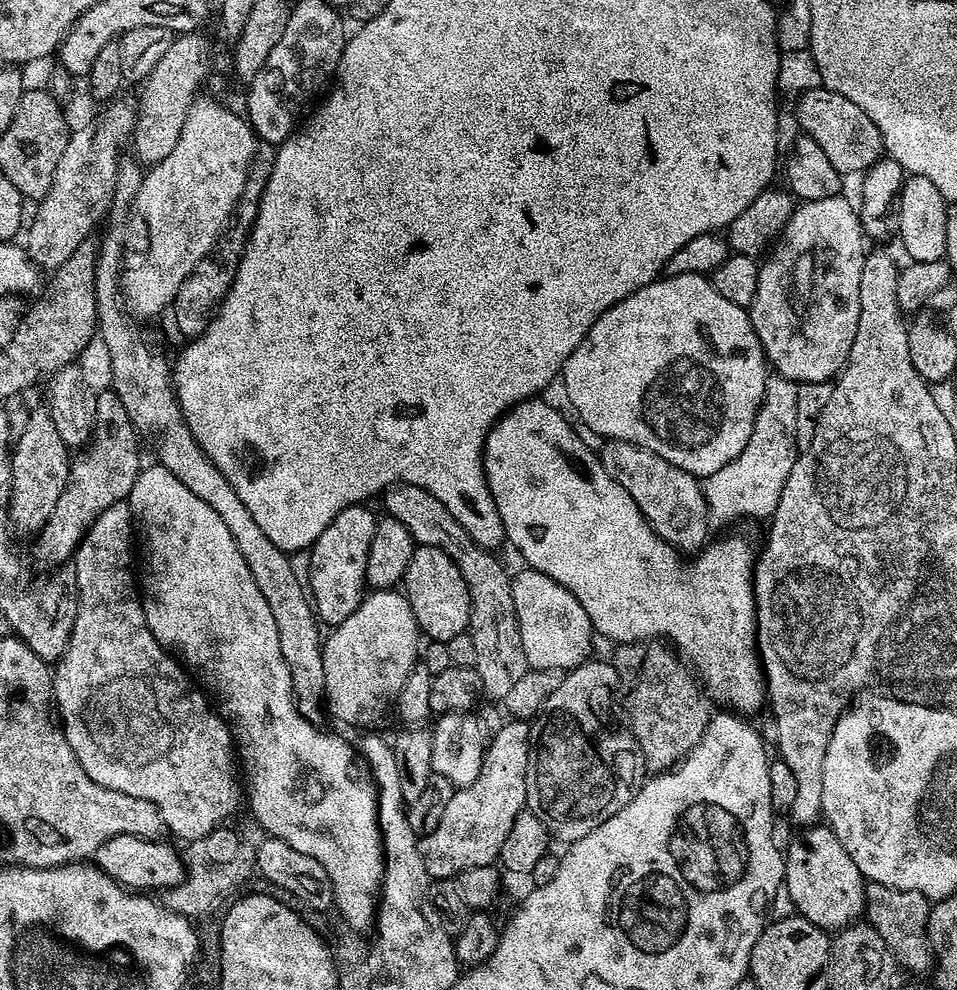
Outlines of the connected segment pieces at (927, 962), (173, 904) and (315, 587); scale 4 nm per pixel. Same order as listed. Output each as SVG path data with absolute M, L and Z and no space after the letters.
M870 882L865 885L865 919L878 934L882 936L882 942L886 942L886 946L892 952L893 958L901 969L904 968L908 972L924 972L933 967L934 952L924 941L924 932L926 933L926 925L928 922L928 910L930 901L928 897L918 894L914 890L898 890L890 886L882 886L881 883Z
M248 822L245 828L228 828L229 826L221 826L215 828L210 834L206 834L202 838L191 841L187 845L188 856L183 857L184 861L184 880L178 886L167 889L163 893L162 903L169 908L171 912L177 912L189 918L197 918L196 916L208 916L215 910L216 904L223 902L227 896L235 897L237 895L236 887L244 884L248 880L248 875L253 875L256 867L256 851L262 841L266 839L266 833L259 824Z
M368 506L347 508L336 515L334 522L330 522L326 530L322 530L320 537L312 545L306 584L310 589L310 600L314 605L315 615L321 625L341 624L343 620L350 618L350 614L354 614L354 610L364 599L366 558L370 554L370 542L374 539L377 519L377 513L372 513Z

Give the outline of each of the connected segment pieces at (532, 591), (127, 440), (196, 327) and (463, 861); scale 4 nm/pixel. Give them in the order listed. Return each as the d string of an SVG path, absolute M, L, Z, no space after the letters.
M525 567L523 571L517 576L515 573L511 582L522 650L528 659L529 669L571 670L585 663L593 655L594 629L578 598L574 598L570 590L554 582L554 578L538 570Z
M111 390L97 391L96 394L96 413L94 414L94 426L92 427L92 435L83 450L77 451L75 453L74 459L70 464L70 471L68 473L68 485L62 490L61 496L58 498L57 504L54 505L54 510L50 514L50 518L46 518L44 525L40 527L38 535L35 537L36 540L36 556L40 563L42 564L60 564L56 566L64 566L64 564L73 559L76 554L76 547L79 546L84 541L84 535L88 532L88 527L92 525L93 522L98 518L98 514L102 514L102 510L106 510L110 506L119 504L121 502L127 501L130 490L134 490L134 482L138 478L140 469L142 467L142 461L140 461L140 440L141 437L136 431L136 427L130 422L130 414L126 414L126 406L122 406L122 398L118 398L118 394Z
M263 142L257 143L256 153L251 166L248 168L246 184L236 203L234 218L225 224L212 251L206 254L206 258L202 258L202 262L198 262L198 266L194 266L190 278L186 278L186 282L182 282L176 299L171 303L175 313L178 314L179 329L182 330L185 338L195 338L204 333L208 321L216 315L224 296L234 282L244 248L248 244L248 235L251 234L256 221L258 206L262 202L262 194L266 190L266 182L274 170L275 157L276 148L273 145Z
M509 719L502 730L487 741L477 780L453 791L438 827L423 837L420 853L432 880L455 878L462 870L470 870L470 866L497 863L502 842L506 842L506 834L510 834L510 826L514 826L514 818L525 811L528 802L526 774L531 745L532 730L526 720Z

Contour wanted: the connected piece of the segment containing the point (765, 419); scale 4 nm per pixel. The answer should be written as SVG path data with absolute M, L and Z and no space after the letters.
M769 375L764 387L764 401L756 415L750 442L746 442L746 450L742 450L734 462L726 462L722 470L714 470L714 474L703 477L708 519L713 525L732 524L743 516L771 517L798 455L796 427L800 424L799 391L801 389L795 380Z

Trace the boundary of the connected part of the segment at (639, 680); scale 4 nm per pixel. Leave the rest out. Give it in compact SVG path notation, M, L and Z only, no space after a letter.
M659 639L635 640L633 644L616 644L614 650L616 653L610 656L610 663L620 679L618 688L619 691L624 691L624 712L632 719L630 731L640 743L640 754L647 771L659 774L675 768L690 750L694 750L694 746L698 746L710 719L709 701L697 677L690 671L689 665L681 660L667 643Z

